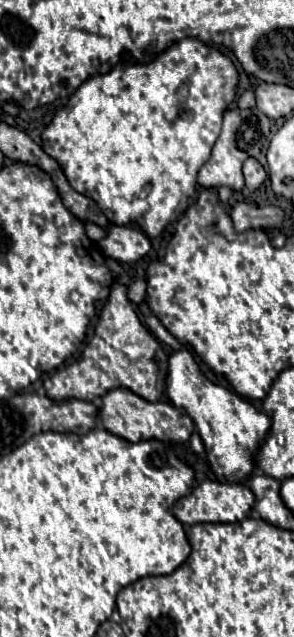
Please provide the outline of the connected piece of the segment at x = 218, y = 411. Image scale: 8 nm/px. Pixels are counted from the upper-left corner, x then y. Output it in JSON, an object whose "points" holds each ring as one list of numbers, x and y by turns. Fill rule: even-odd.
{"points":[[187,348,171,352,165,390,169,400,175,406,185,408,193,418,203,440,211,470,229,482,243,482,245,476,249,476,255,468,253,452,257,452,261,440,265,440,265,432,269,432,269,416,257,412,253,404,241,400,241,396,235,392,209,382,201,374,199,364]]}

